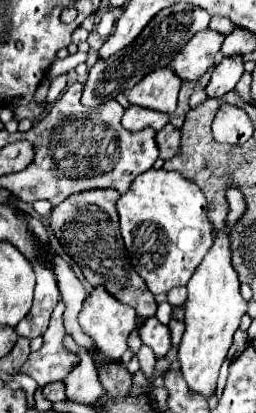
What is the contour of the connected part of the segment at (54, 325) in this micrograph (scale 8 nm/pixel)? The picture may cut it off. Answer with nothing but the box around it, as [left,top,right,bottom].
[21,301,79,387]

